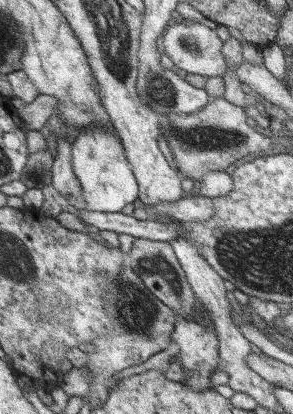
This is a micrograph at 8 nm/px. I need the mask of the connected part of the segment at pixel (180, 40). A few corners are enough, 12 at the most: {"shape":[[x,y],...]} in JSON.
{"shape":[[181,20],[166,27],[162,49],[178,69],[224,75],[215,29]]}

